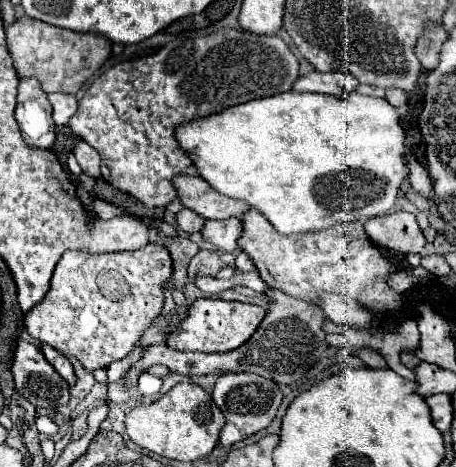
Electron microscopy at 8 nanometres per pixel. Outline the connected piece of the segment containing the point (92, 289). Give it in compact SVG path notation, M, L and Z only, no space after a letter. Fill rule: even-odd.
M148 244L132 252L86 254L64 252L50 290L26 316L24 326L34 340L46 342L64 356L74 356L90 372L122 360L164 306L162 288L170 284L172 260L164 246Z

